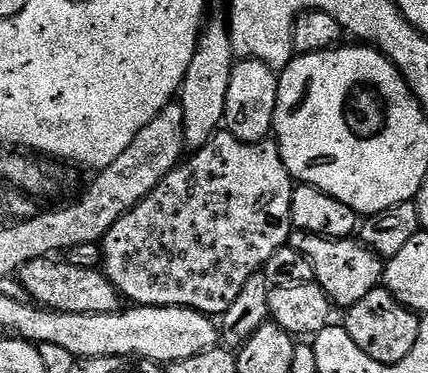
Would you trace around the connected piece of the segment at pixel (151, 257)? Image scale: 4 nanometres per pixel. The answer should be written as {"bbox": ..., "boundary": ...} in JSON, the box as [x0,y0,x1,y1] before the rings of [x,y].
{"bbox":[100,132,295,316],"boundary":[[[228,132],[213,134],[201,148],[179,162],[172,172],[168,172],[168,176],[164,176],[164,180],[160,180],[160,184],[156,184],[153,192],[144,200],[140,200],[136,208],[132,208],[123,218],[116,220],[112,228],[108,228],[100,243],[100,269],[107,280],[118,289],[123,299],[134,306],[187,306],[189,310],[199,310],[202,314],[221,316],[228,308],[232,308],[232,300],[240,296],[244,284],[248,284],[254,274],[265,268],[274,253],[280,252],[280,248],[289,243],[292,233],[290,209],[295,185],[295,179],[286,171],[277,141],[241,142]]]}

